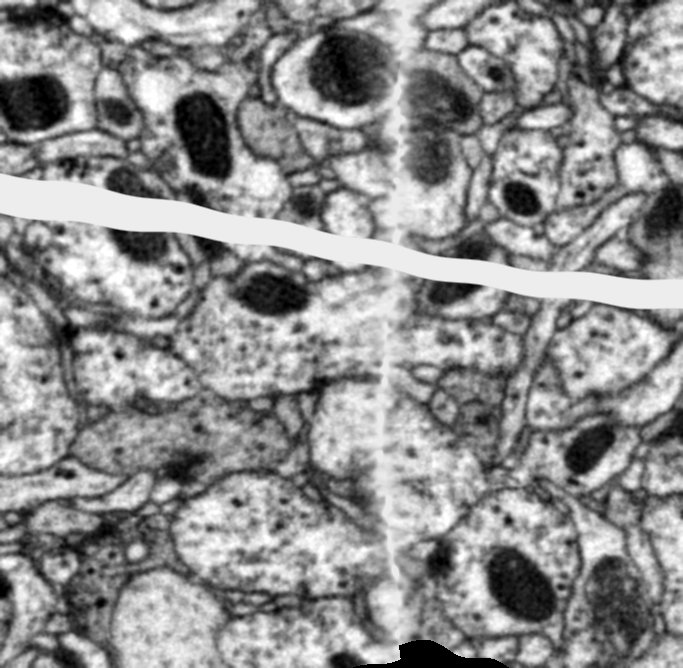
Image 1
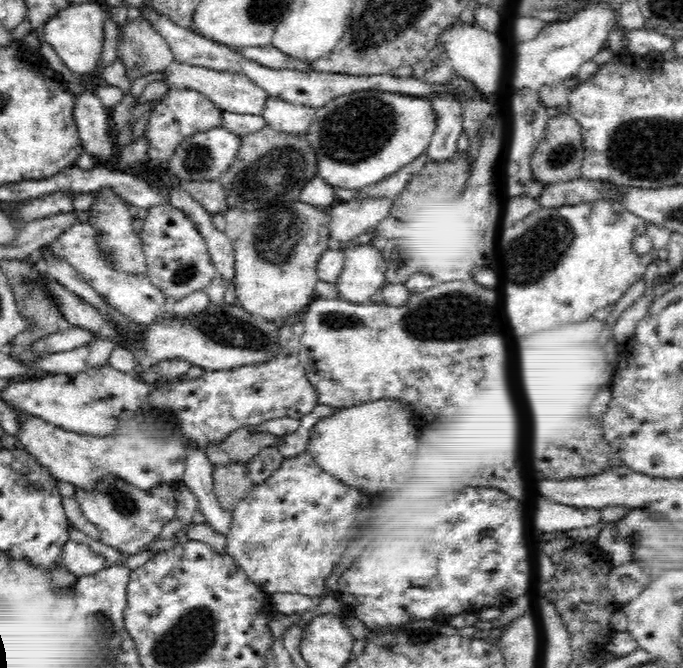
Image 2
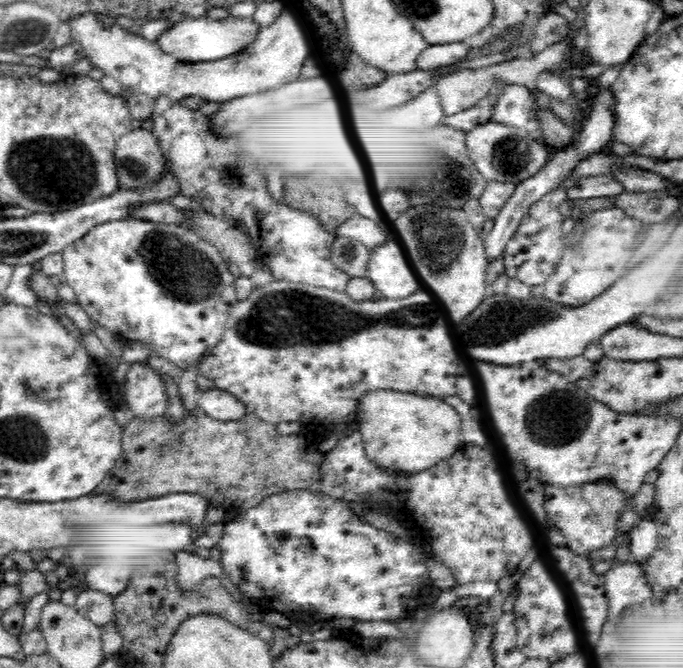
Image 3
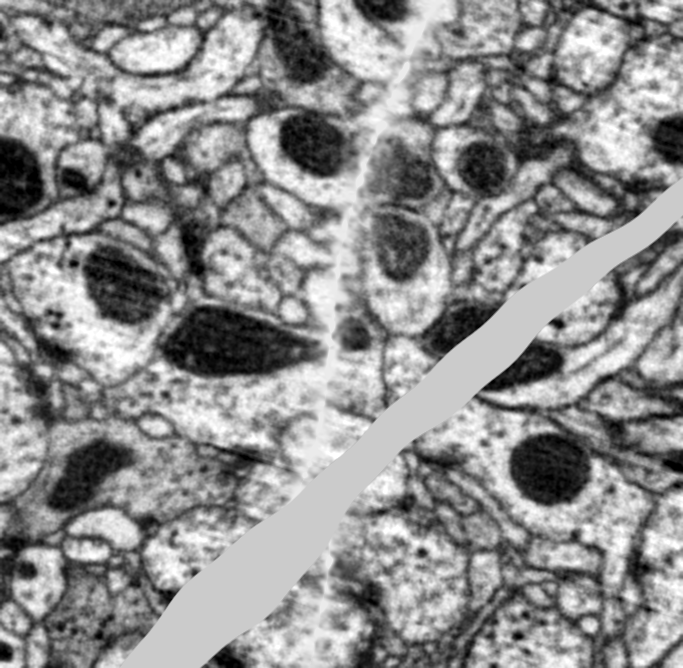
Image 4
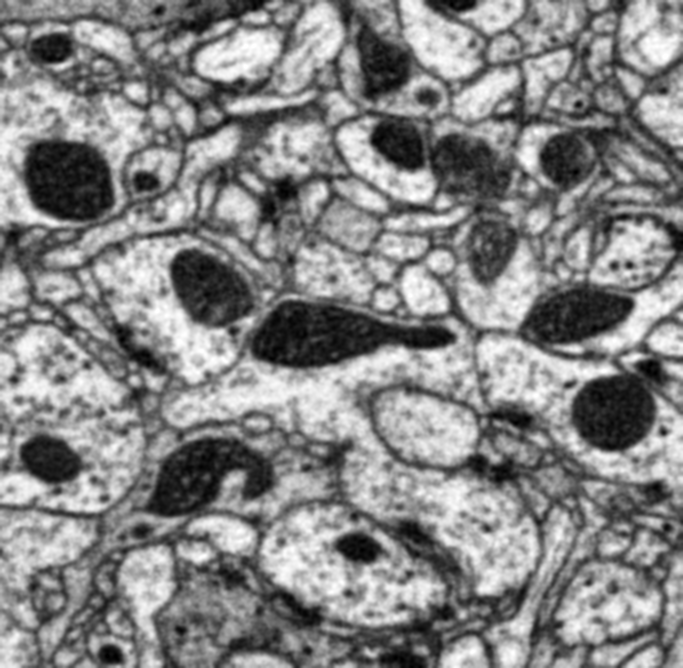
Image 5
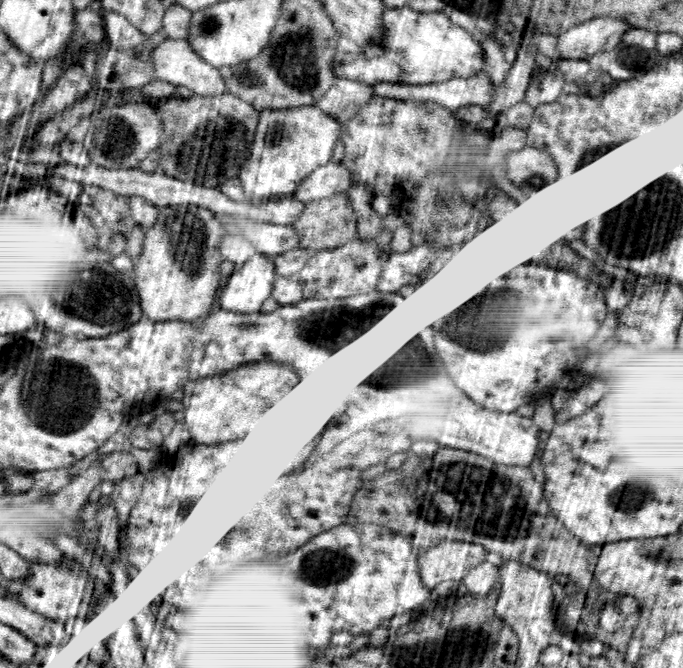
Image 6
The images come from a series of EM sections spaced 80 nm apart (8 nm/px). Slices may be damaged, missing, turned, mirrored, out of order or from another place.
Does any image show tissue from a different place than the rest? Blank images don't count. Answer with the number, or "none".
none

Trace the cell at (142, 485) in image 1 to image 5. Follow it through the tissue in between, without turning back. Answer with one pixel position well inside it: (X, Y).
(199, 553)

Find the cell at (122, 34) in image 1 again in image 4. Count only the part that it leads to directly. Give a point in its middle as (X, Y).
(227, 50)

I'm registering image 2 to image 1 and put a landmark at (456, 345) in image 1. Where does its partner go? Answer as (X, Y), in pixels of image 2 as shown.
(252, 397)

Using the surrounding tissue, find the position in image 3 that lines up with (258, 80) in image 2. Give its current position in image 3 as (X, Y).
(435, 79)

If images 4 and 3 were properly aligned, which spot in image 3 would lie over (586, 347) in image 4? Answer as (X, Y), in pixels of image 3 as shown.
(596, 299)

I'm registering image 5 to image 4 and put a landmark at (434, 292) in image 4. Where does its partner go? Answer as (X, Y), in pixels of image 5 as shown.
(521, 283)

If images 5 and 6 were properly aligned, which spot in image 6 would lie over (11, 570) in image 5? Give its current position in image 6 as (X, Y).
(660, 598)

